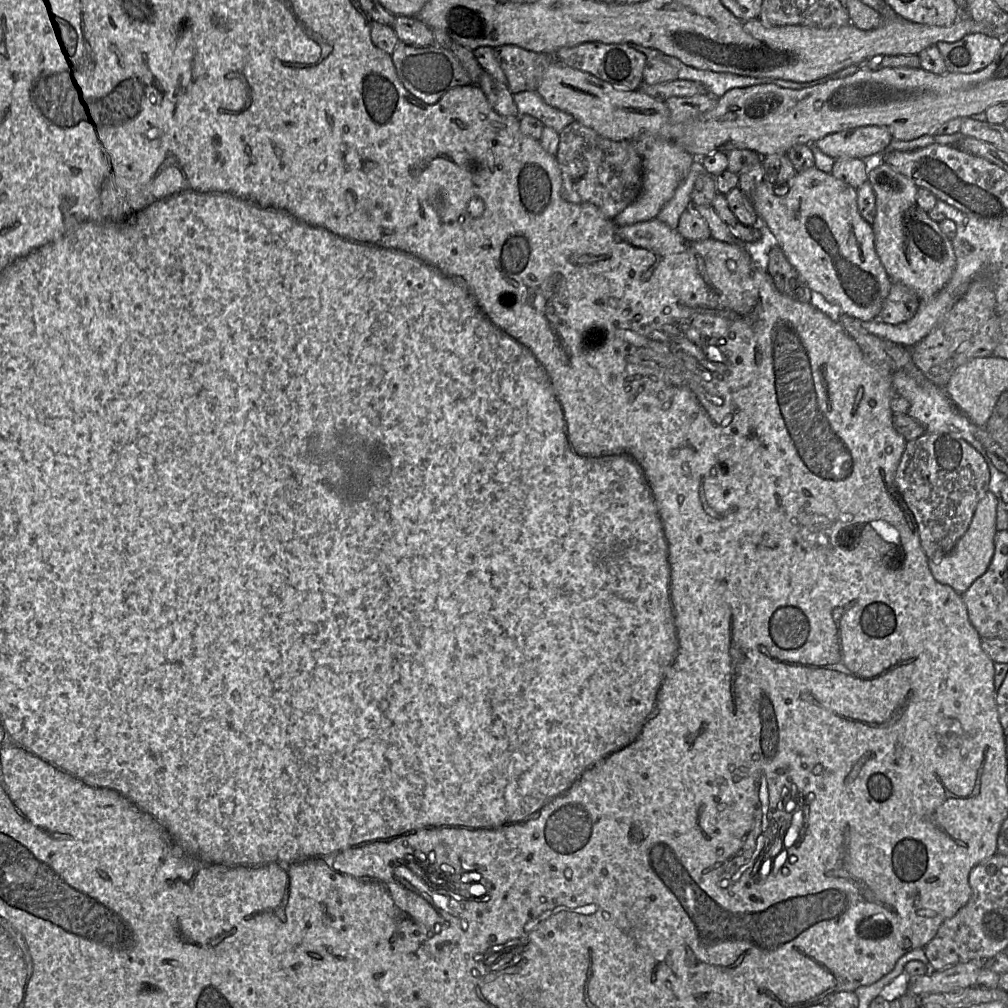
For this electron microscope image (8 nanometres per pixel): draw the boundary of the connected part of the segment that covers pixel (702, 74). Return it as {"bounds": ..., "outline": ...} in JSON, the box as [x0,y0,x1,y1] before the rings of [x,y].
{"bounds":[627,43,825,98],"outline":[[[627,43],[635,50],[643,53],[647,59],[660,59],[670,64],[677,71],[678,78],[683,80],[696,81],[703,84],[707,90],[707,93],[716,98],[720,98],[727,91],[734,88],[745,88],[753,85],[759,85],[764,83],[772,83],[782,88],[789,88],[794,90],[800,90],[803,88],[811,87],[819,83],[825,82],[825,80],[814,80],[809,82],[793,82],[782,79],[771,78],[753,78],[747,76],[741,76],[726,72],[714,72],[710,70],[699,70],[685,65],[678,58],[666,55],[659,50],[653,48],[647,48],[634,43]]]}

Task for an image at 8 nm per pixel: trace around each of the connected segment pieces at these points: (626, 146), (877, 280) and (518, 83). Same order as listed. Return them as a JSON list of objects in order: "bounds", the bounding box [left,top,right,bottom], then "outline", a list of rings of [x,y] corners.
[{"bounds":[555,121,642,220],"outline":[[[577,121],[566,126],[559,138],[555,158],[561,171],[562,197],[566,201],[593,204],[613,220],[636,200],[642,187],[642,161],[631,142],[609,140]]]},{"bounds":[751,166,893,321],"outline":[[[814,166],[797,172],[789,191],[783,196],[776,195],[771,184],[762,181],[753,193],[751,202],[759,216],[760,226],[782,249],[788,261],[817,296],[816,300],[820,300],[825,307],[838,308],[861,321],[877,318],[893,281],[876,252],[872,226],[859,213],[857,189]]]},{"bounds":[494,45,554,94],"outline":[[[504,45],[494,50],[512,94],[537,92],[545,71],[554,61],[552,55],[529,51],[516,45]]]}]

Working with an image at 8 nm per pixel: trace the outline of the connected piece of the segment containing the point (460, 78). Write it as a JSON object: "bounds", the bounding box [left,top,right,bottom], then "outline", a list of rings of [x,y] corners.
{"bounds":[392,41,472,105],"outline":[[[398,41],[392,62],[405,89],[425,104],[432,105],[452,88],[472,85],[471,78],[456,56],[447,48],[436,45],[415,47]]]}

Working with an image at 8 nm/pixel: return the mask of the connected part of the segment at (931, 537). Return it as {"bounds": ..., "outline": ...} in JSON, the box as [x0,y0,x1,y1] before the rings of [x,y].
{"bounds":[895,433,990,560],"outline":[[[926,433],[907,441],[895,484],[917,523],[921,547],[928,560],[939,560],[965,534],[979,501],[988,492],[990,471],[983,456],[962,438]]]}

